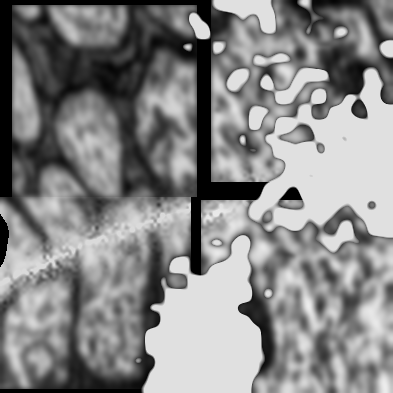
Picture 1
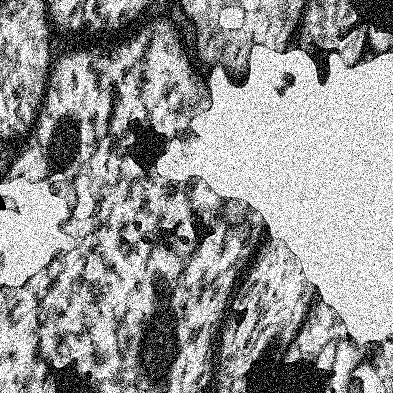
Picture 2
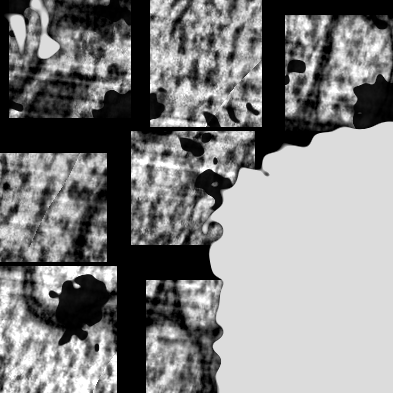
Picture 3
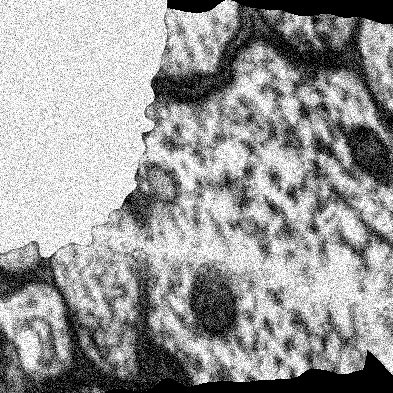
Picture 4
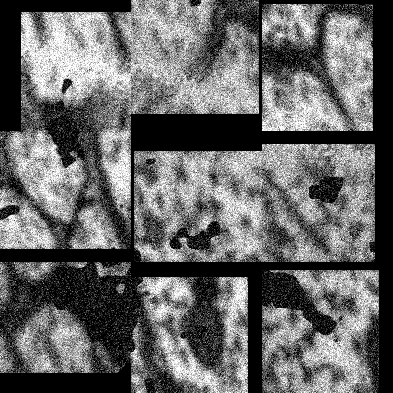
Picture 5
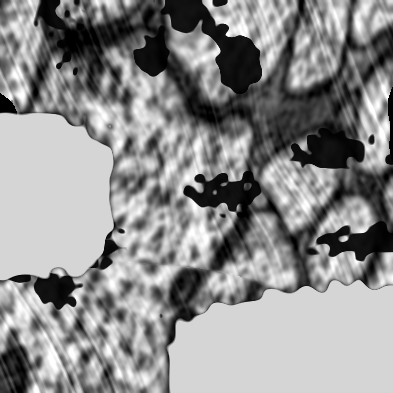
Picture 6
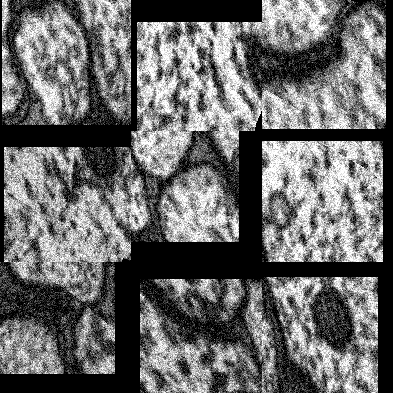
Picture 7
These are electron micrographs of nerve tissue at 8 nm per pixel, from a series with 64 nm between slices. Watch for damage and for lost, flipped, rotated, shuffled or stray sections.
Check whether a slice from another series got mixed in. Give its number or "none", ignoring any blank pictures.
none

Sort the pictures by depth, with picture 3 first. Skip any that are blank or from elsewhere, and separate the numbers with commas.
3, 1, 7, 4, 2, 5, 6

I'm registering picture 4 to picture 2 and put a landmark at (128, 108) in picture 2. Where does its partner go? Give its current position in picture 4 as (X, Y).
(290, 125)

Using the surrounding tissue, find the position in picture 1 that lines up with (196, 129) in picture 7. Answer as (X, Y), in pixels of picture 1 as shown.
(333, 381)

